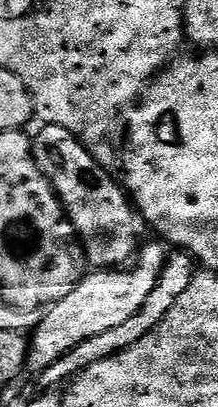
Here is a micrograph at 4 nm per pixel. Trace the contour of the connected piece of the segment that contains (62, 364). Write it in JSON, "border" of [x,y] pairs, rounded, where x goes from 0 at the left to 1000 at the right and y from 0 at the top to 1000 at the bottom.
{"border":[[[817,612],[766,624],[752,661],[716,690],[716,710],[697,710],[697,720],[679,720],[661,749],[642,749],[642,769],[624,769],[624,779],[587,779],[587,789],[532,799],[532,808],[495,808],[440,828],[404,828],[404,838],[367,838],[367,848],[349,848],[349,857],[294,867],[294,877],[239,887],[239,897],[170,914],[165,931],[183,946],[179,953],[193,961],[280,953],[284,939],[298,943],[307,936],[353,931],[372,912],[394,912],[422,897],[440,897],[440,887],[477,887],[495,877],[541,872],[569,857],[624,848],[679,818],[697,818],[697,808],[716,808],[716,799],[734,799],[734,789],[752,789],[771,759],[789,759],[789,749],[807,749],[807,730],[826,730],[826,720],[844,720],[844,710],[862,710],[894,663],[899,639],[872,619]]]}

